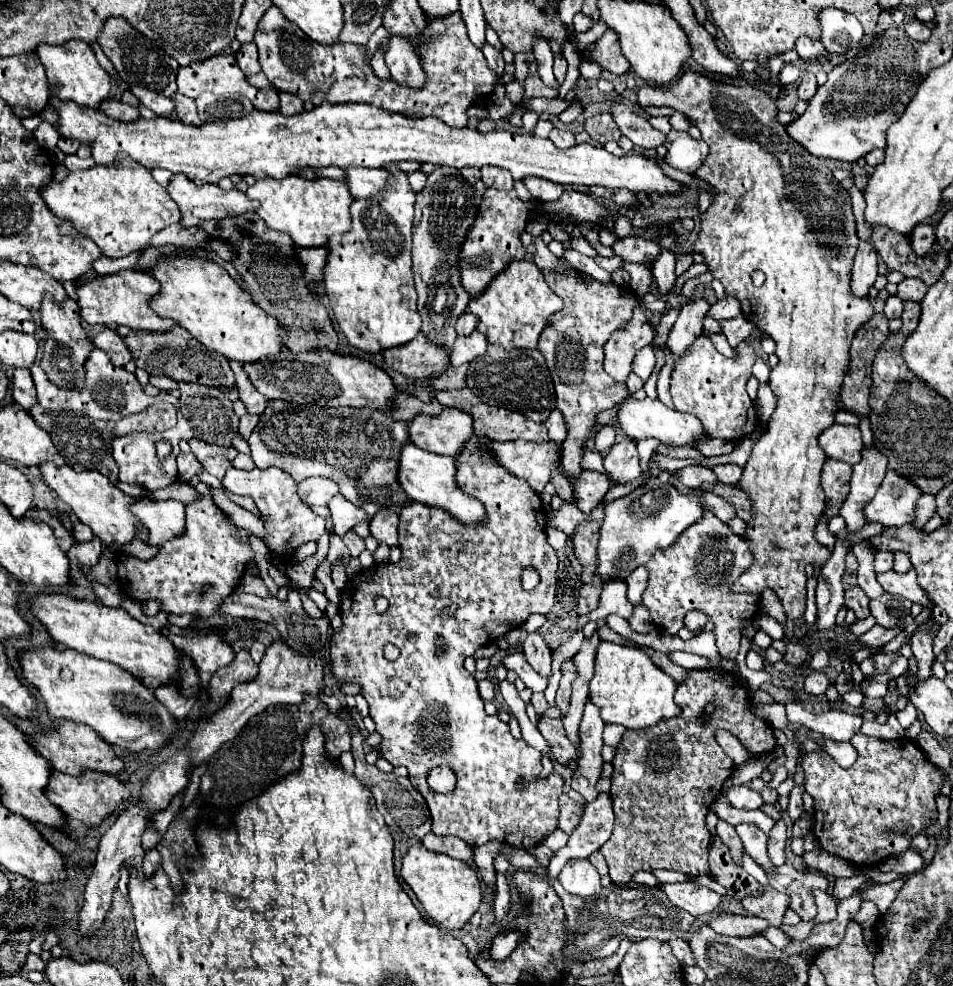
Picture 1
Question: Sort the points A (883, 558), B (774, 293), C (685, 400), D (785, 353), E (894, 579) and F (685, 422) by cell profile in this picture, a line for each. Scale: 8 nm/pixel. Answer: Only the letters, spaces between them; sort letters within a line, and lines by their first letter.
A
B D
C
E
F

